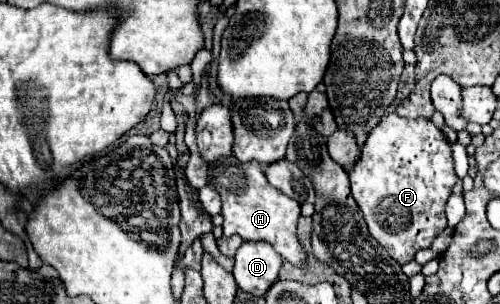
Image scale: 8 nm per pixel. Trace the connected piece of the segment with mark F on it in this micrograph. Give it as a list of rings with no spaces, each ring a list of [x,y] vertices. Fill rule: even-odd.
[[[388,113],[370,131],[360,161],[350,175],[352,195],[364,213],[370,235],[400,265],[414,259],[416,251],[428,249],[436,235],[446,229],[446,201],[456,183],[452,149],[442,131],[430,119],[402,119]]]

